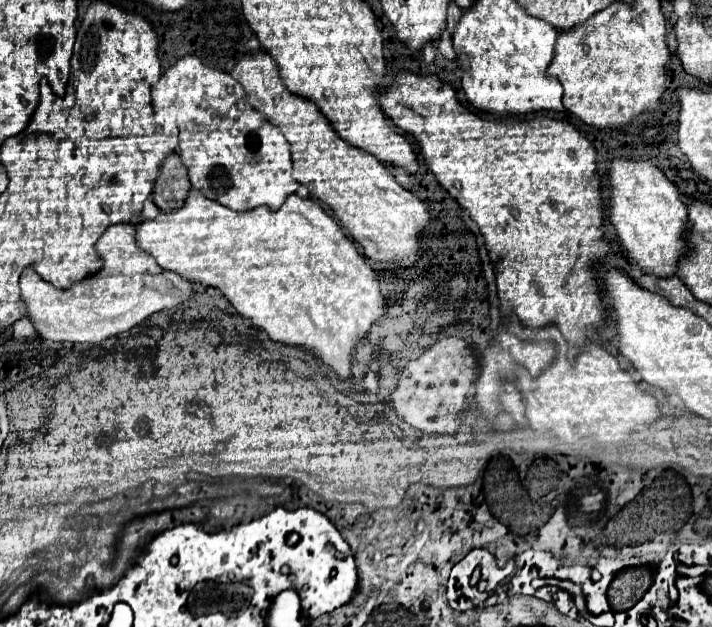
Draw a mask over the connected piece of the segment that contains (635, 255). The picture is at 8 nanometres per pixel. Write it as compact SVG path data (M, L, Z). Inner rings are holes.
M618 156L608 162L608 184L610 184L610 222L618 232L620 242L626 246L628 256L638 262L638 266L654 276L672 276L676 274L676 260L684 254L686 248L686 204L680 200L678 188L664 176L664 172L654 166L650 160L632 160L628 156Z

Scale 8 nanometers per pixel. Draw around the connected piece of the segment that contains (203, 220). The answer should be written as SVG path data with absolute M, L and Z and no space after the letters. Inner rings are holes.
M192 188L178 210L158 212L156 218L134 224L134 230L136 244L154 256L164 270L210 288L218 288L236 312L266 330L272 340L308 348L314 356L322 358L324 364L332 366L334 372L352 388L362 390L362 386L348 380L350 354L356 340L360 340L370 330L370 324L384 314L384 296L380 294L374 270L318 202L292 194L276 212L270 212L270 208L264 206L254 208L252 212L232 212Z

